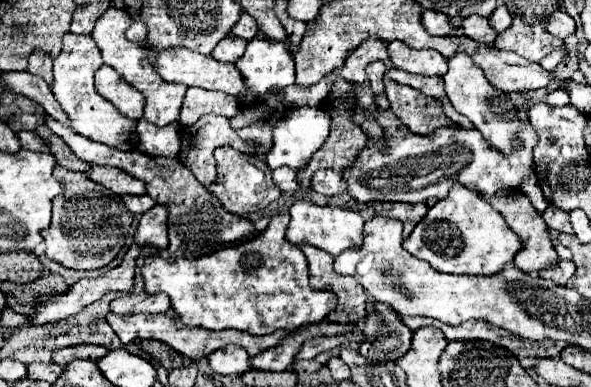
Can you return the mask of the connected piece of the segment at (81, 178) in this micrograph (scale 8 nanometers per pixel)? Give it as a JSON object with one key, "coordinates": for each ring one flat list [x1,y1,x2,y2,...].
{"coordinates":[[55,166,53,176,61,182,61,194,53,200,53,218,47,230,41,232,47,250,45,254,75,270,95,270,107,266,125,246,133,216,125,208,121,196,93,182,83,172,71,172]]}

